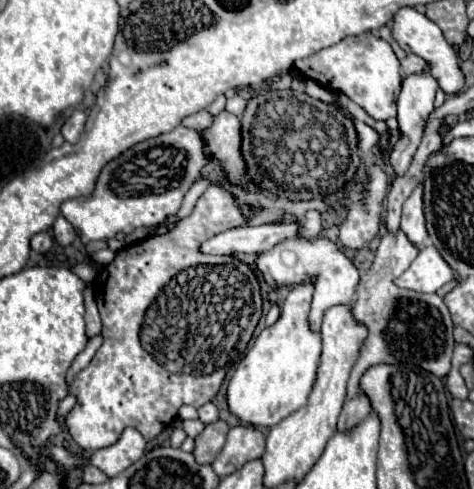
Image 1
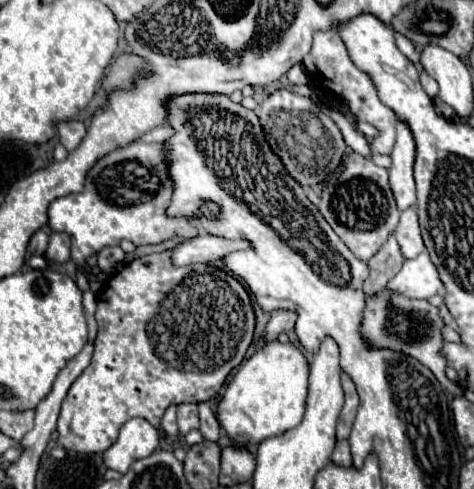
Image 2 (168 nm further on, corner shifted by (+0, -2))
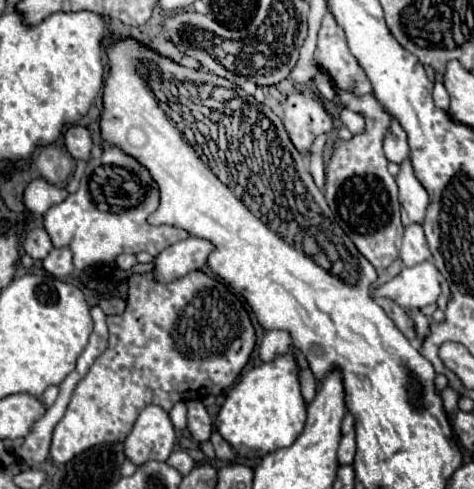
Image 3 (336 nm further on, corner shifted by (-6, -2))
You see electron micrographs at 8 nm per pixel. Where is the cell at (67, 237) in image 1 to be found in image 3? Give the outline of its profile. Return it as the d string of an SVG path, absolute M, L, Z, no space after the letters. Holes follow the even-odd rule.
M55 247L43 259L43 269L49 271L53 277L67 277L73 271L73 251L69 247Z

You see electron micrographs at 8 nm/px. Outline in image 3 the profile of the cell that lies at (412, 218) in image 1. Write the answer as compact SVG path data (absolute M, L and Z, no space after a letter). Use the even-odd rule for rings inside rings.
M413 223L405 229L405 237L403 237L403 245L401 245L401 259L405 265L417 265L419 261L431 259L427 239L425 239L423 227L419 223Z

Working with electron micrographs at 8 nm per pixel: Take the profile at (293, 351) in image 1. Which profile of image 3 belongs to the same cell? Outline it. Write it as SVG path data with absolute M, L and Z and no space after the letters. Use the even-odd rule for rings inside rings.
M283 329L267 331L259 345L261 359L267 363L261 363L251 371L247 371L227 395L223 407L219 409L215 425L221 437L229 445L233 447L245 445L259 453L269 453L279 447L291 445L295 437L303 431L307 421L307 411L305 411L305 399L301 395L297 361L291 353L287 353L289 345L291 345L289 331Z

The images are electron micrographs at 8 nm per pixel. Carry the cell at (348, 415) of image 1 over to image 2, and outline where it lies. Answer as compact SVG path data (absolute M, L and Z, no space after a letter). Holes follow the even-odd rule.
M337 441L331 461L335 465L341 465L341 467L349 467L351 465L351 453L349 453L349 443L347 441Z

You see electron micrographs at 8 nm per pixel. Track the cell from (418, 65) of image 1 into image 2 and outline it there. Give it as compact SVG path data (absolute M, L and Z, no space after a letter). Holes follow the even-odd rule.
M425 71L421 73L421 85L423 85L423 89L425 89L425 93L431 97L431 99L435 99L437 97L437 93L439 93L439 87L437 87L437 81L433 79L433 77L429 77Z

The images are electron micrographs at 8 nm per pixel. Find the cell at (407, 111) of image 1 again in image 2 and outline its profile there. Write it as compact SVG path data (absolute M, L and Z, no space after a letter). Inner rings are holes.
M397 123L397 143L391 153L393 165L389 169L389 185L393 189L397 207L403 211L417 203L413 163L415 163L415 141L405 123Z

